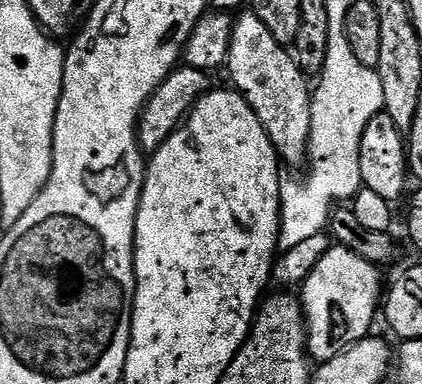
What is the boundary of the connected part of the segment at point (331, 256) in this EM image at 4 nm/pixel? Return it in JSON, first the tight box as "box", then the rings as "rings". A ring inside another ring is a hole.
{"box":[299,243,383,362],"rings":[[[338,243],[315,263],[315,271],[311,271],[299,289],[301,307],[305,311],[307,348],[314,362],[335,359],[335,355],[347,351],[347,347],[370,336],[372,329],[369,328],[379,317],[379,306],[383,301],[381,273],[378,266]]]}

